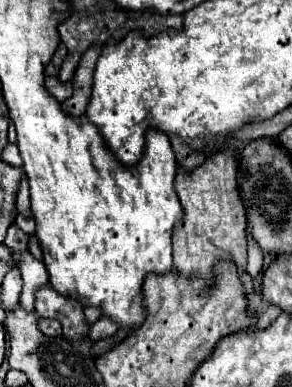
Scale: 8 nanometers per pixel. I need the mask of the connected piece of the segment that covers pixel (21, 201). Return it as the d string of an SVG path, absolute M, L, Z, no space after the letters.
M22 176L22 180L20 180L20 188L18 188L18 196L16 196L16 208L18 208L18 212L22 212L24 216L30 214L30 202L28 202L28 180L26 180L26 176Z

